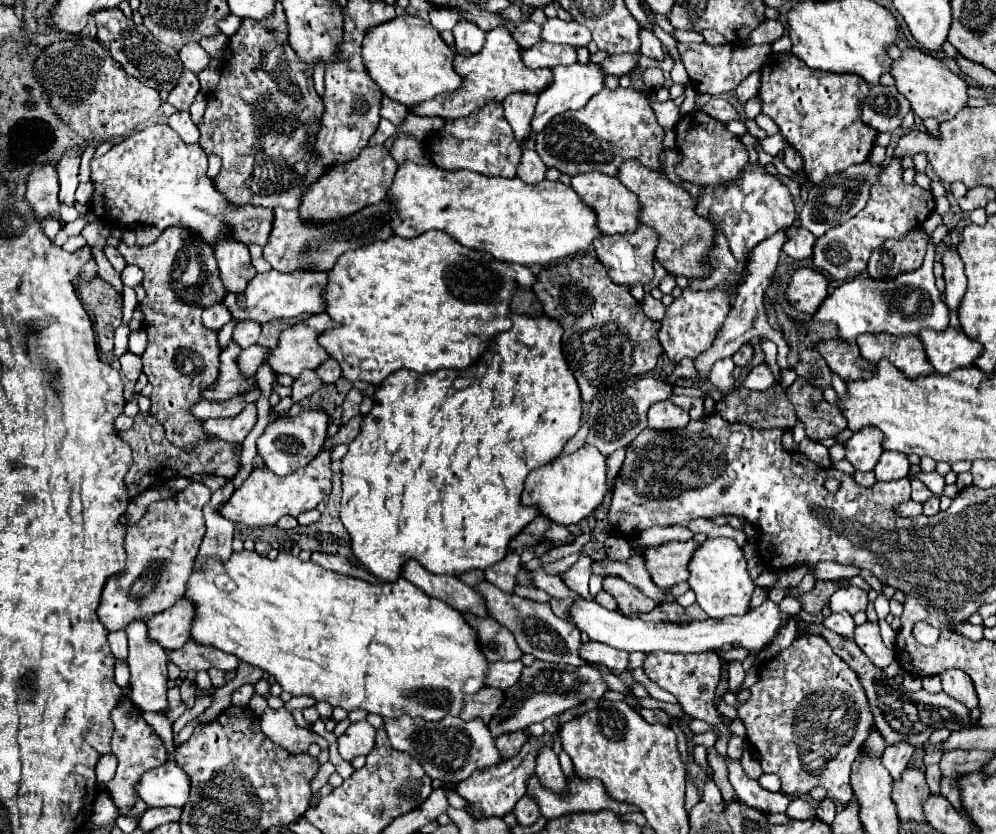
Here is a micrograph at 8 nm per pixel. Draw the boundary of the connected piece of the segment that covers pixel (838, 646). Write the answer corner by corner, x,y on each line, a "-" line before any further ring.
798,623
802,627
808,627
810,633
816,633
816,635
822,635
830,647
834,649
834,653
844,661
848,663
850,669
854,669
858,673
858,679
866,691
866,697
868,697
868,703
872,705
872,713
874,713
874,725
878,727
878,733
884,737
884,741
888,745
894,745
896,741
908,741
912,743
914,747
920,747
926,743
926,739
930,737
930,733
934,729
940,729
940,727
946,727
950,731
958,731
958,729
964,729
964,727
980,727
978,721
972,721
970,719
970,709
966,705
962,705
960,701
956,701
954,697
946,695
946,693
928,693
928,691
918,691
918,693
912,693
912,691
906,691
902,683
894,683
892,679
888,679
884,675
884,671
880,667
876,667
862,651
860,647
852,641
852,639
846,639
842,635
836,635
832,633
830,629
822,629
822,625
812,625
812,623

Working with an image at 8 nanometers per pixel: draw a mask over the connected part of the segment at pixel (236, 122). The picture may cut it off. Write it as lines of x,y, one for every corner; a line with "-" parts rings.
280,3
274,5
272,13
260,21
248,17
242,19
240,29
230,37
220,81
206,99
206,113
196,127
200,131
198,143
206,155
214,153
222,159
222,169
214,177
214,187
238,207
246,203
266,203
268,209
300,207
300,177
304,177
306,161
312,157
314,137
310,145
302,145
302,141
304,133
308,133
308,121
312,121
314,115
322,117
324,105
320,95
314,91
310,63
304,65
288,45
288,29

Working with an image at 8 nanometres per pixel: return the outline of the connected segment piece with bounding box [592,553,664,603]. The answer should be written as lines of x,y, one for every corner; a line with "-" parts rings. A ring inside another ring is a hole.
632,553
628,557
628,561
612,561
610,557
604,557
602,561
594,561
592,563
592,573
602,575
602,577
618,575
624,581
638,587
642,593
646,593
656,603
660,603
664,599
664,589
652,585
652,579
648,577
648,571
644,569
644,561
636,553

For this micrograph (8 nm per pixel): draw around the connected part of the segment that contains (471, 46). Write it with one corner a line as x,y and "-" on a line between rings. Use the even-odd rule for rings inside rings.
468,21
456,23
452,33
456,39
456,51
464,55
478,53
486,41
486,33
476,23
468,23

